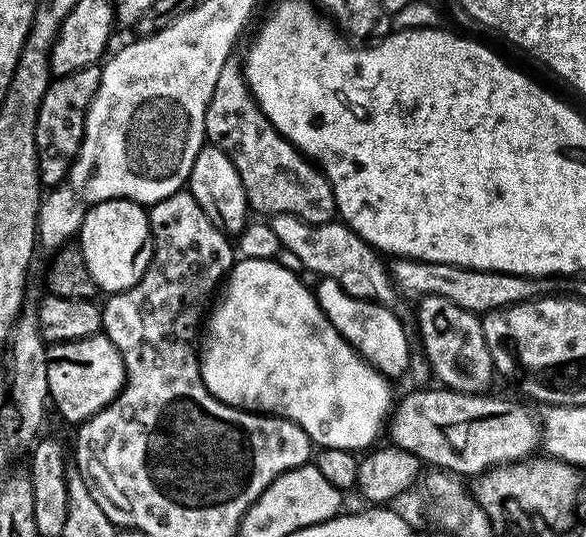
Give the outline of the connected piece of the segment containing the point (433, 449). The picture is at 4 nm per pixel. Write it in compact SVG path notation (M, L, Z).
M415 389L396 402L389 419L390 442L413 453L424 464L460 477L478 477L491 467L516 463L536 454L541 427L519 403L494 399L491 393L466 395L460 391Z

